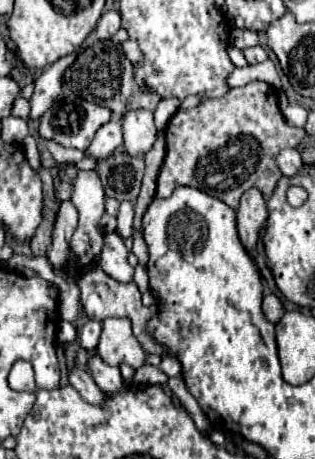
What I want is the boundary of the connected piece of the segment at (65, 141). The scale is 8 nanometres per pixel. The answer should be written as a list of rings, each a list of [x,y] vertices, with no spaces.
[[[60,96],[40,118],[40,136],[56,140],[64,148],[86,150],[110,116],[108,108],[86,102],[80,96]]]

